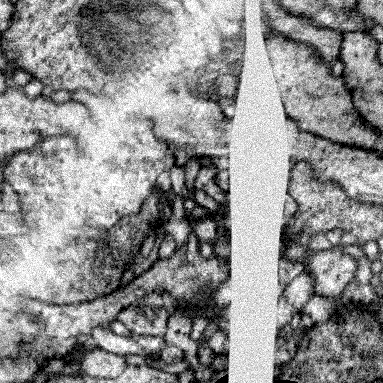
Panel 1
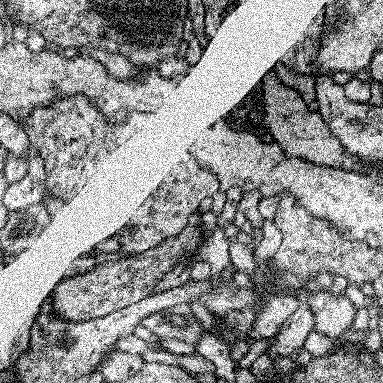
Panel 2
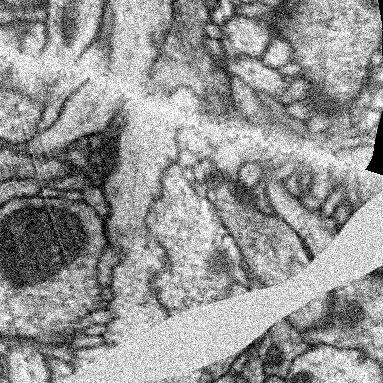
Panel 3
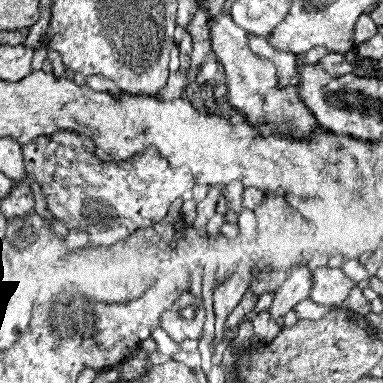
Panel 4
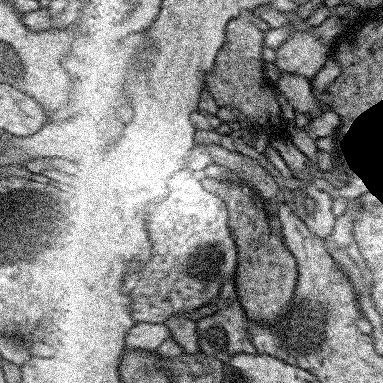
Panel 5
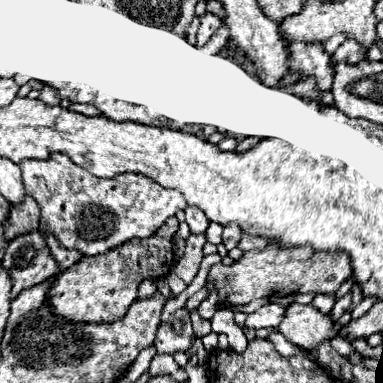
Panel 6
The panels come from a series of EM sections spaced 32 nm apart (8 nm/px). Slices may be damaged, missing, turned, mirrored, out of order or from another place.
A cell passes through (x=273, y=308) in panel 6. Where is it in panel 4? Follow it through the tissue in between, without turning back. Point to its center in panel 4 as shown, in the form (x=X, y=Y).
(x=297, y=289)

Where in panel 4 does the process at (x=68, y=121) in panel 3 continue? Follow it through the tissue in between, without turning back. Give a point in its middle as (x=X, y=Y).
(x=251, y=82)

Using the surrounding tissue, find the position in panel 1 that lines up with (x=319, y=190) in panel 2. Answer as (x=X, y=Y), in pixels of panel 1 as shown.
(x=330, y=164)

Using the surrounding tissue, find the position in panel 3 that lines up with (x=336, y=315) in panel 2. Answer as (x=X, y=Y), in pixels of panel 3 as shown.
(x=243, y=36)

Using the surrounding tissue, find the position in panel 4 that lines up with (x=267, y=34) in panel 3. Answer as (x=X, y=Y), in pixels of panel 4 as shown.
(x=330, y=303)

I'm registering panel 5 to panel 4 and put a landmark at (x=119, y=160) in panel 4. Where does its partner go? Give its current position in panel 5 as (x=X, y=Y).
(x=148, y=242)

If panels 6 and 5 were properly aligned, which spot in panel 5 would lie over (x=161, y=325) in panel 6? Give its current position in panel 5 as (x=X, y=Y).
(x=308, y=222)

